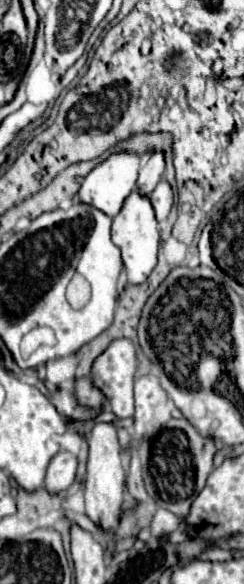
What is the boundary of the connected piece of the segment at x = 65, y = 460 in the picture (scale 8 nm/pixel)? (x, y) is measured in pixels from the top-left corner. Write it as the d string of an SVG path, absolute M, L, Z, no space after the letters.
M58 452L50 466L48 466L48 472L46 472L46 486L52 490L52 492L60 492L60 490L66 490L72 486L74 482L74 476L76 476L76 468L78 468L78 458L70 452Z

